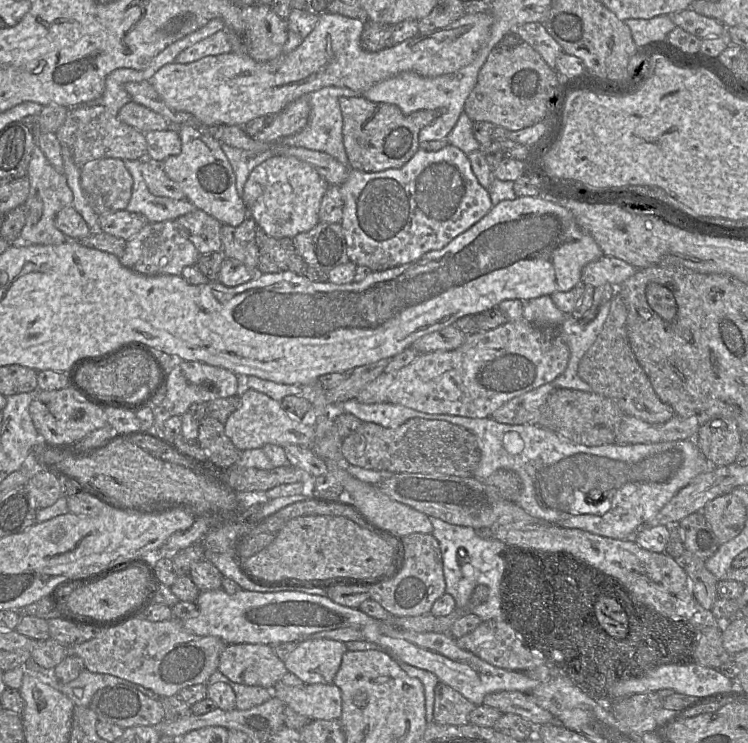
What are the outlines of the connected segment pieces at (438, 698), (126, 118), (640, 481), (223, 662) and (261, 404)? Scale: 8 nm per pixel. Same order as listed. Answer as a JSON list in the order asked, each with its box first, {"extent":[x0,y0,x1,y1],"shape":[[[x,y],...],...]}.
[{"extent":[433,682,476,725],"shape":[[[438,682],[434,689],[433,721],[445,725],[465,725],[469,714],[476,707],[452,687]]]},{"extent":[117,101,171,133],"shape":[[[133,101],[125,104],[119,110],[117,117],[120,121],[143,133],[167,130],[171,127],[163,116]]]},{"extent":[332,398,718,540],"shape":[[[356,398],[346,400],[340,405],[332,405],[332,406],[333,409],[338,409],[338,411],[344,411],[355,415],[363,422],[373,422],[381,426],[384,426],[386,428],[397,428],[412,418],[421,418],[427,420],[443,420],[451,424],[455,424],[460,427],[463,427],[475,435],[481,452],[480,461],[477,467],[475,468],[475,470],[473,471],[472,476],[474,478],[476,478],[477,480],[485,481],[492,473],[494,473],[498,469],[512,470],[519,476],[521,480],[521,491],[515,503],[518,506],[520,506],[527,514],[529,514],[532,517],[545,520],[551,524],[555,524],[560,527],[581,529],[591,532],[593,534],[597,534],[600,536],[609,537],[617,540],[632,538],[632,536],[634,536],[635,533],[640,528],[642,528],[647,521],[652,519],[680,489],[687,486],[698,475],[709,472],[713,468],[718,467],[710,464],[710,462],[704,457],[704,455],[700,452],[700,450],[696,446],[694,439],[676,440],[676,441],[661,442],[661,443],[643,443],[643,444],[613,443],[613,444],[604,444],[601,446],[589,447],[589,446],[575,444],[572,443],[571,441],[567,441],[563,439],[561,436],[559,436],[558,434],[556,434],[555,432],[536,424],[509,425],[509,424],[499,423],[491,417],[468,418],[462,416],[448,415],[448,414],[430,414],[394,403],[387,403],[387,402],[372,403],[372,404],[362,403],[359,402]]]},{"extent":[218,643,288,689],"shape":[[[261,643],[228,644],[220,655],[218,670],[233,682],[267,689],[281,681],[288,672],[284,662],[277,657],[272,647]]]},{"extent":[224,389,314,450],"shape":[[[254,389],[239,393],[241,402],[224,423],[225,434],[239,450],[262,448],[266,444],[282,447],[298,444],[313,450],[314,427],[312,416],[308,420],[296,419],[288,414],[281,403]]]}]

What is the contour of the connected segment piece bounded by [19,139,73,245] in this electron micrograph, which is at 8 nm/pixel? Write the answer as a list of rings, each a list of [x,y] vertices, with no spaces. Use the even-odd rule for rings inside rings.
[[[36,139],[28,166],[27,177],[30,183],[28,197],[24,203],[25,226],[23,227],[19,243],[33,245],[59,245],[67,241],[67,237],[54,224],[57,213],[64,207],[72,207],[73,194],[67,185],[63,173],[55,170],[39,149]]]

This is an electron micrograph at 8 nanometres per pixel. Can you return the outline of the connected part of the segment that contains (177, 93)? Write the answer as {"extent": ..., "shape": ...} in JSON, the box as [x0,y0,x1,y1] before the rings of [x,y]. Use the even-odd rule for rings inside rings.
{"extent":[149,13,492,129],"shape":[[[326,13],[319,16],[312,32],[295,50],[281,53],[271,61],[257,62],[247,53],[230,52],[206,56],[188,64],[176,62],[166,64],[149,79],[149,82],[169,108],[193,115],[203,127],[212,129],[221,125],[242,126],[257,117],[274,117],[289,103],[324,87],[346,87],[363,96],[363,93],[373,85],[401,72],[415,72],[427,78],[454,73],[469,65],[479,49],[487,43],[492,23],[490,13],[464,14],[443,29],[430,34],[417,34],[397,45],[377,52],[368,52],[360,46],[363,21],[340,14]]]}

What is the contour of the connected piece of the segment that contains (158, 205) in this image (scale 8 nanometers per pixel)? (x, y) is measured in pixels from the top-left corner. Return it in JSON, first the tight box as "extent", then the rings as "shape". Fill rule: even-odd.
{"extent":[123,160,197,223],"shape":[[[123,160],[133,178],[131,199],[126,210],[144,215],[150,223],[174,221],[178,217],[193,212],[197,207],[187,199],[175,200],[153,195],[140,171],[140,160]]]}

